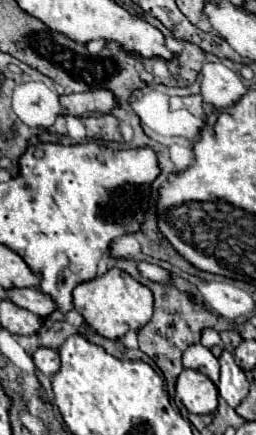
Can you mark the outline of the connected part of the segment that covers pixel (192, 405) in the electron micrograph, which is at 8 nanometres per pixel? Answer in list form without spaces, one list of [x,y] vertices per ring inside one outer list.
[[[183,368],[177,378],[177,396],[193,414],[213,414],[217,410],[217,388],[201,372]]]

